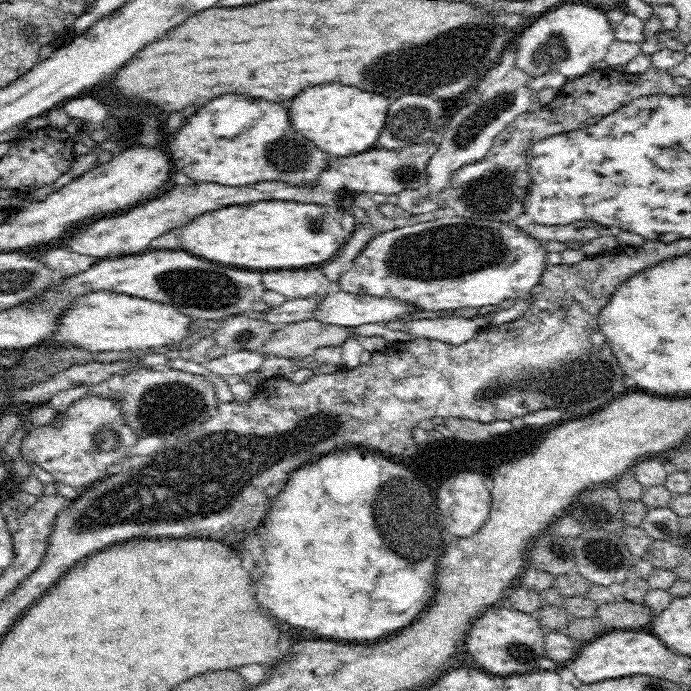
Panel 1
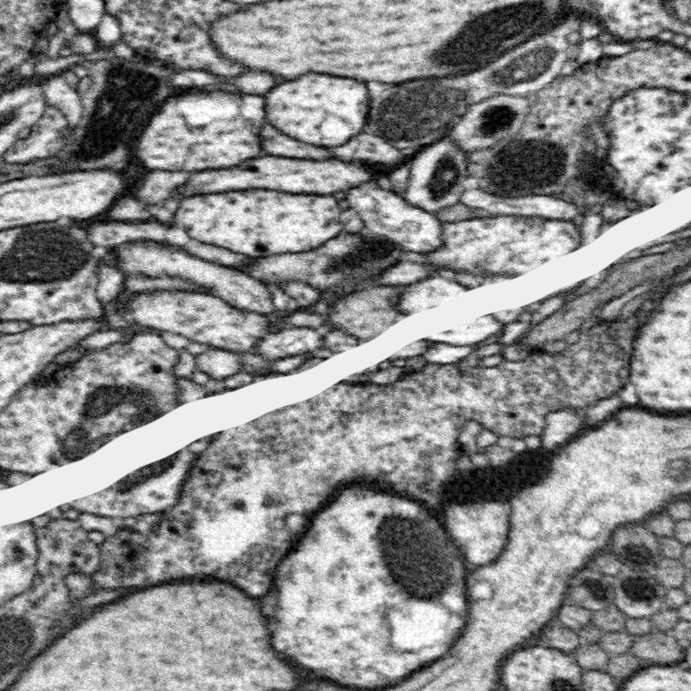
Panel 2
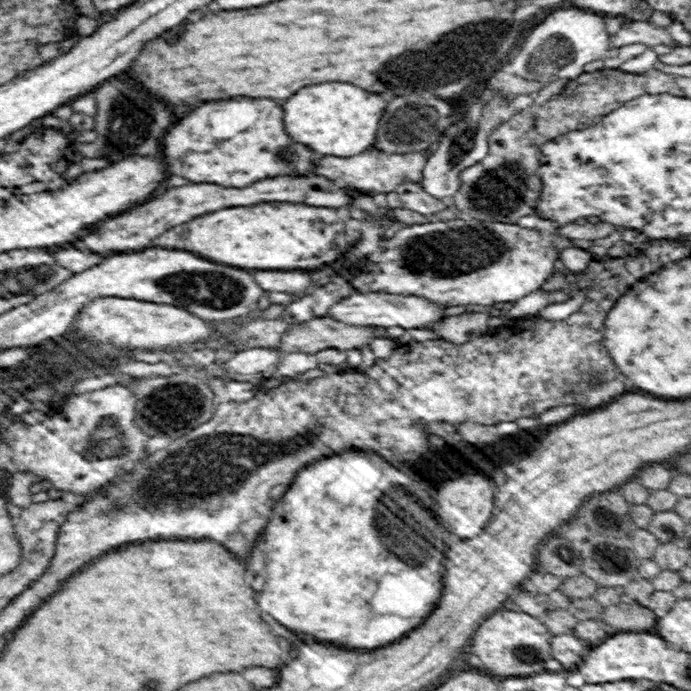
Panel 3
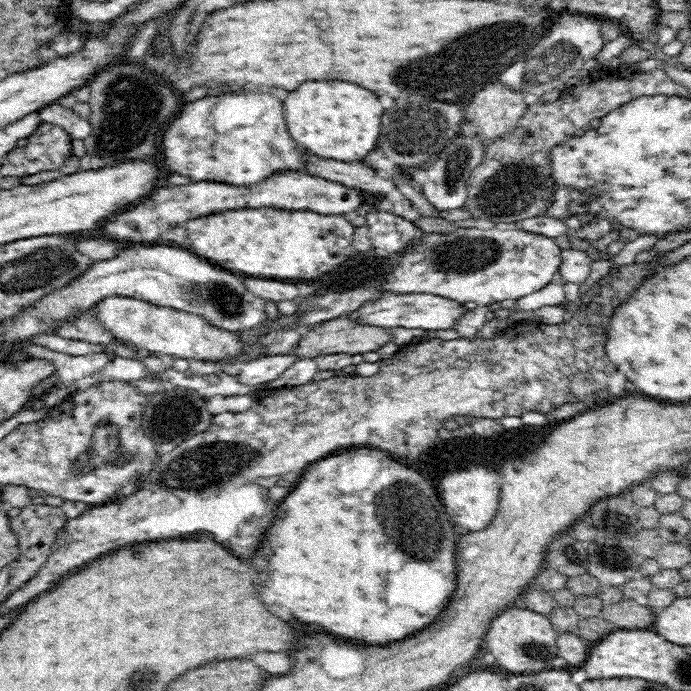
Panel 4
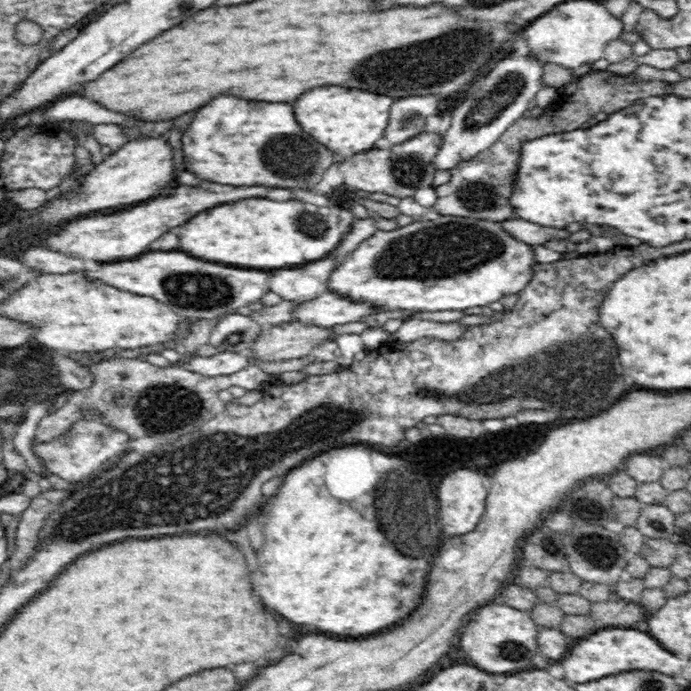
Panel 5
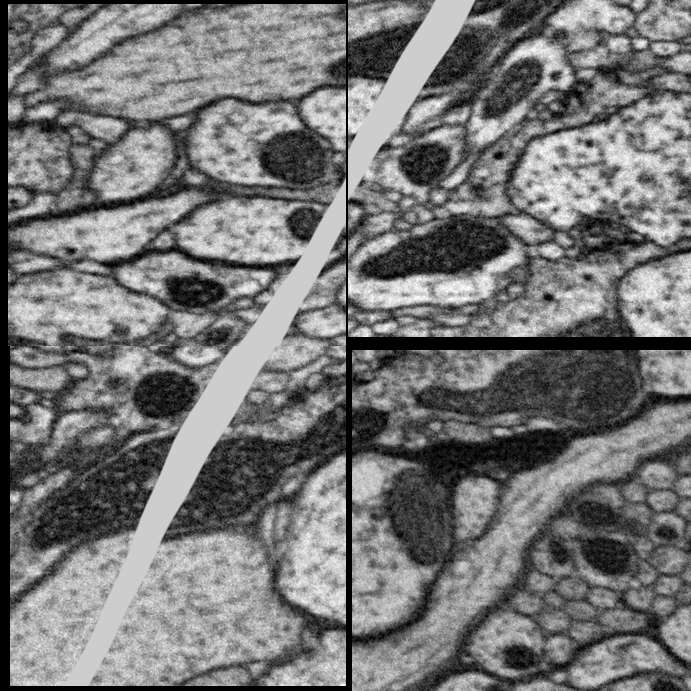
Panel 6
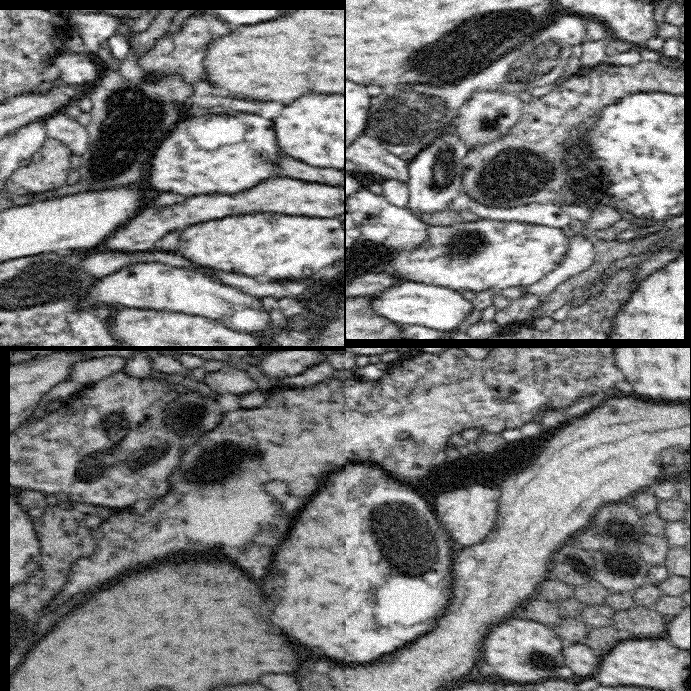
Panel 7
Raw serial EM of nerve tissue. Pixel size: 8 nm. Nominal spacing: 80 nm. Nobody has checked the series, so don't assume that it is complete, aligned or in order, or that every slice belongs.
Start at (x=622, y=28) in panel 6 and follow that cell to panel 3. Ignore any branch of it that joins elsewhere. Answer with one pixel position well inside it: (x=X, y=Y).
(x=558, y=47)

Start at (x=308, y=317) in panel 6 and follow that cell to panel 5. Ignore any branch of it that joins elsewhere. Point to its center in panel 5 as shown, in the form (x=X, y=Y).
(x=330, y=309)

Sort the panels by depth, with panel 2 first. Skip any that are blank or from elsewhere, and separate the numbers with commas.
2, 7, 4, 3, 1, 5, 6

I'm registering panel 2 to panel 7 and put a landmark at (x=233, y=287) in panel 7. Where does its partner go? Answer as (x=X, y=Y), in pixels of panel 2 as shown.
(x=229, y=265)

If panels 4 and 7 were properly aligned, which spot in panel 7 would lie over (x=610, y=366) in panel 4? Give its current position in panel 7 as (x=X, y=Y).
(x=609, y=366)

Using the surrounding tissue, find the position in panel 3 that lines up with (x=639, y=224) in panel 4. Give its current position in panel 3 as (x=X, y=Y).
(x=648, y=223)

